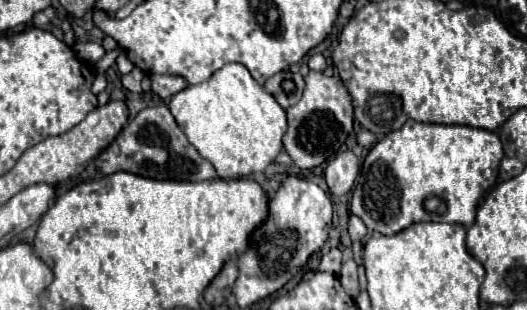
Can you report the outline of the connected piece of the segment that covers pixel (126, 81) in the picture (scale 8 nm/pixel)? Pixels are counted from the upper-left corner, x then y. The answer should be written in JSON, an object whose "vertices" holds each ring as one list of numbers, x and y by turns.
{"vertices":[[135,67,130,73,121,76,121,84,124,89,133,92,133,93,141,93,141,82,145,77,145,73,140,71,137,67]]}

